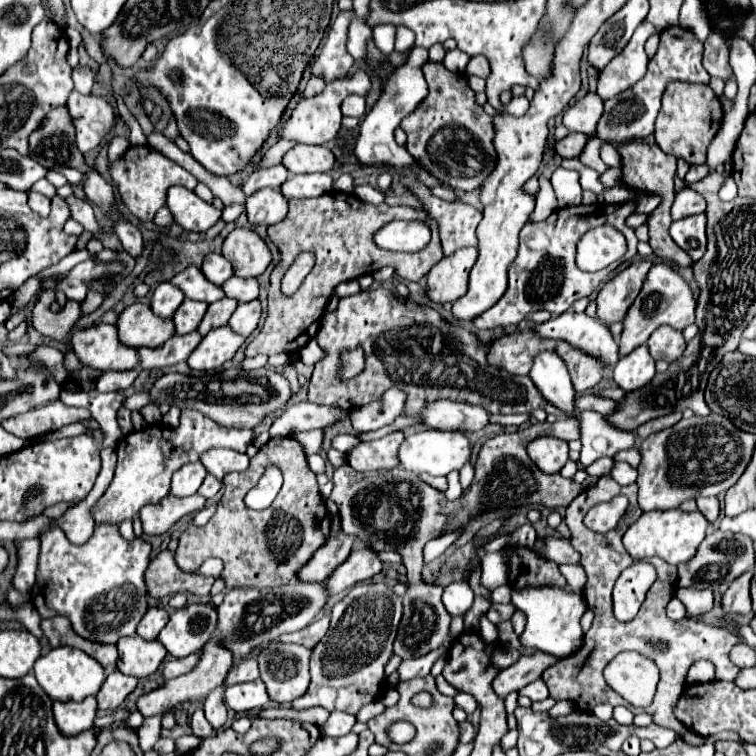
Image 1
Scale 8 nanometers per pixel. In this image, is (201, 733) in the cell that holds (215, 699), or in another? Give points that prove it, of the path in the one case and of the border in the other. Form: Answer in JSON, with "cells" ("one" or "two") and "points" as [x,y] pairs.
{"cells":"two","points":[[203,709],[207,722],[210,723],[210,725],[215,730]]}

